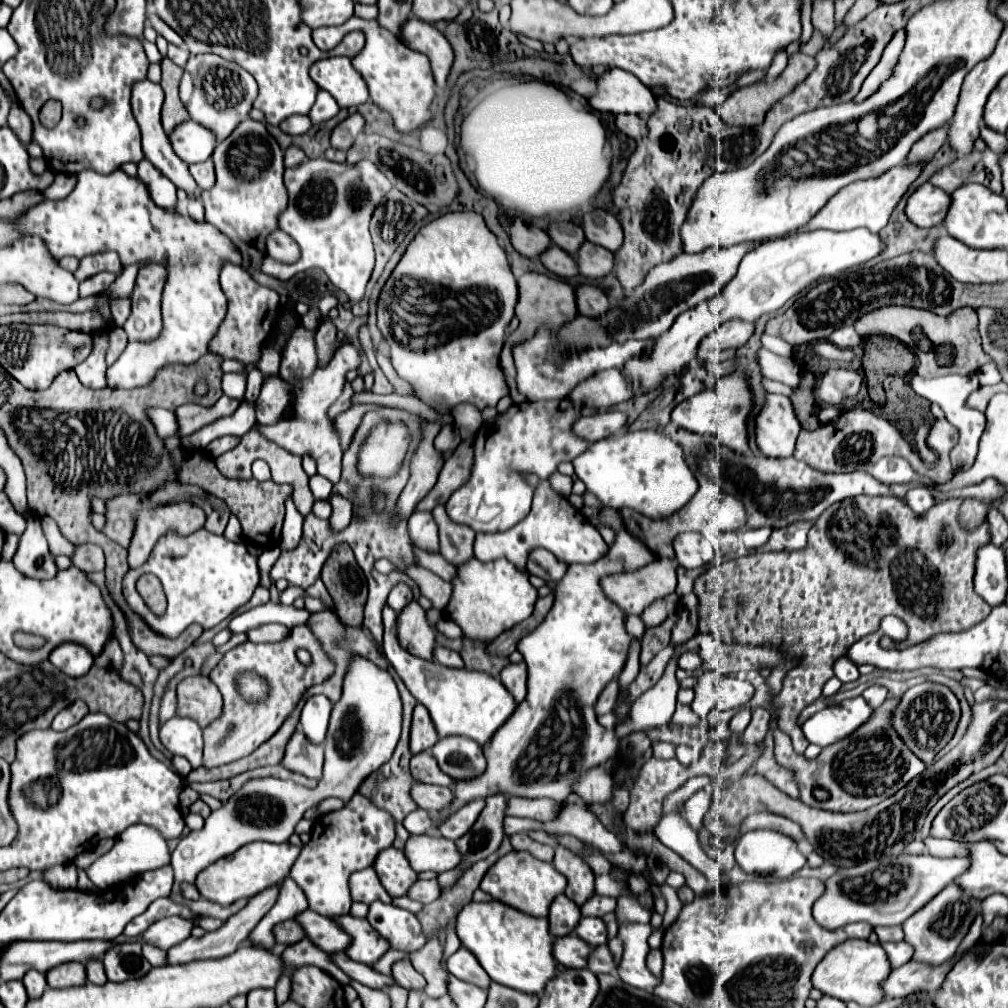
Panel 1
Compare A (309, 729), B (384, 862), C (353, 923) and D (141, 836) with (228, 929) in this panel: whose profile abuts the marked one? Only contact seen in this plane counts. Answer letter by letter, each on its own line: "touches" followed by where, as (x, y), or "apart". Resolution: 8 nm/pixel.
A: apart
B: apart
C: apart
D: apart

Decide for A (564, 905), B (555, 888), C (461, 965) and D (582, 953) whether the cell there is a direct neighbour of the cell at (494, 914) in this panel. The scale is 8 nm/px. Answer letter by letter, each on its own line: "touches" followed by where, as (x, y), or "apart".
A: touches (548, 927)
B: touches (518, 909)
C: touches (477, 961)
D: touches (552, 951)

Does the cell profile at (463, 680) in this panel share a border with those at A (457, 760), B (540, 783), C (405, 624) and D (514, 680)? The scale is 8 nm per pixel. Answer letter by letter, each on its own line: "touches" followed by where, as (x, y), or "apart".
A: touches (463, 736)
B: touches (501, 725)
C: touches (404, 647)
D: touches (507, 690)

